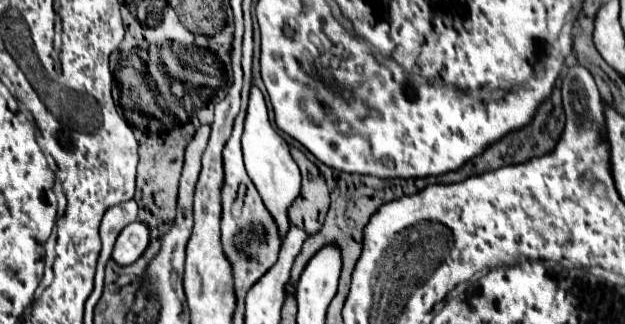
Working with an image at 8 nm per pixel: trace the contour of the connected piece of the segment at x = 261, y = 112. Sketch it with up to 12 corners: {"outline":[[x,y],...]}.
{"outline":[[252,85],[242,135],[246,171],[280,239],[300,169]]}

